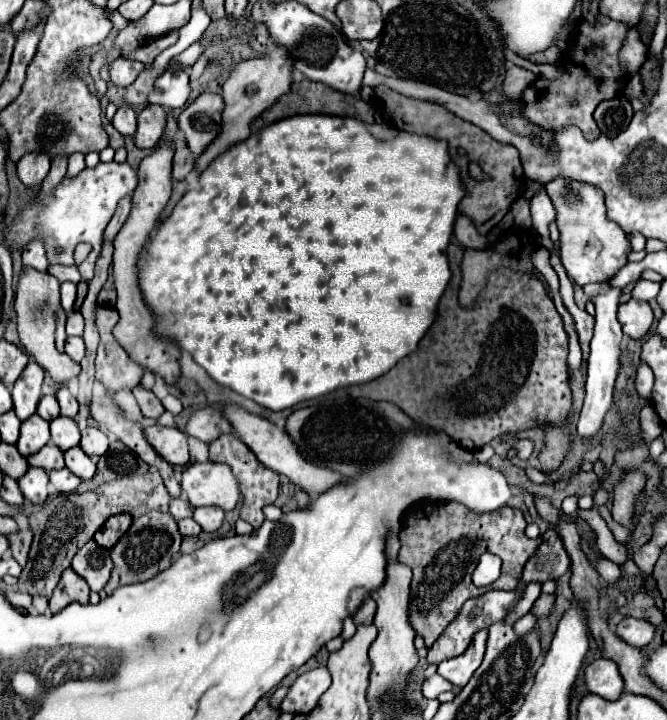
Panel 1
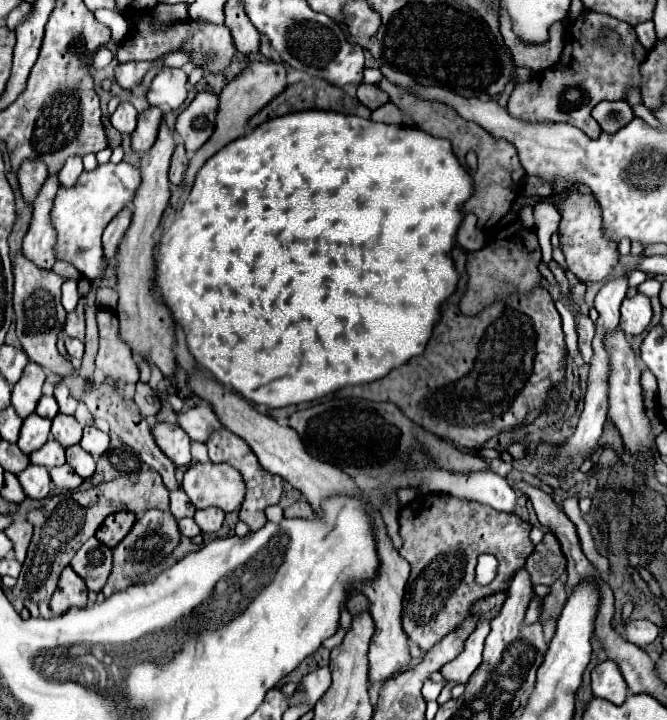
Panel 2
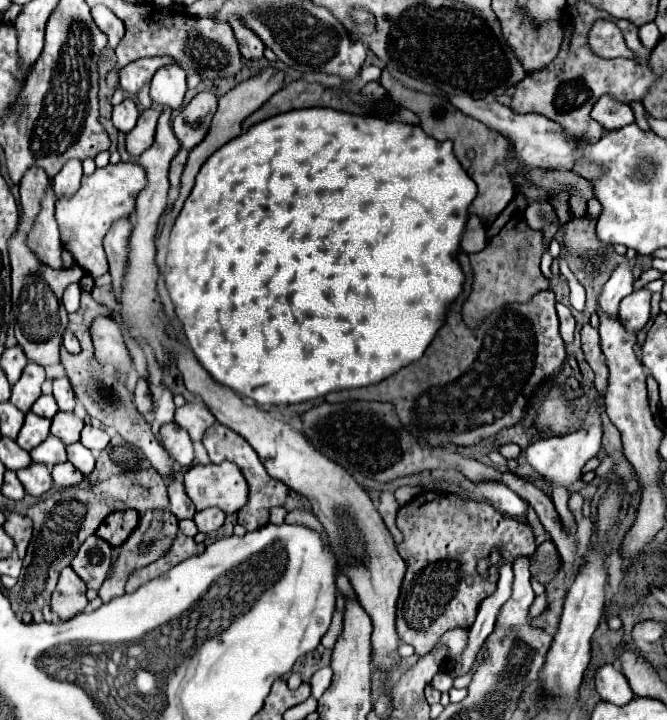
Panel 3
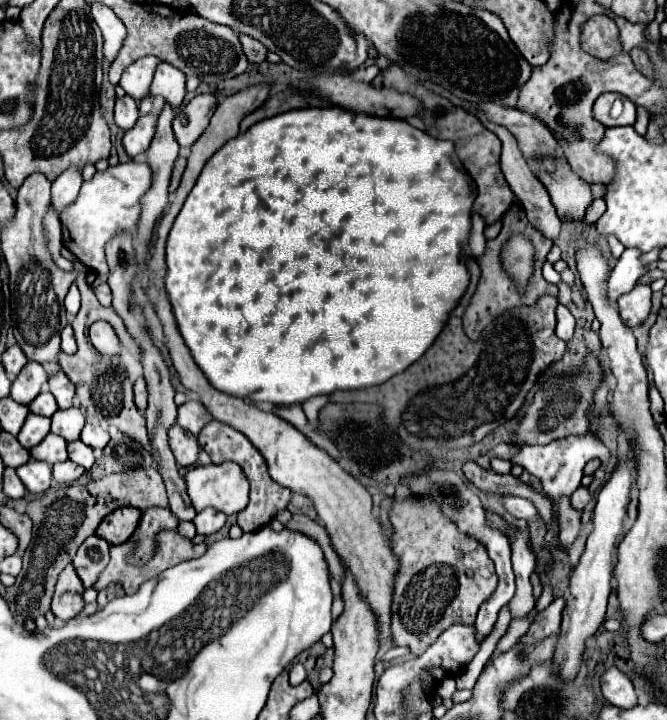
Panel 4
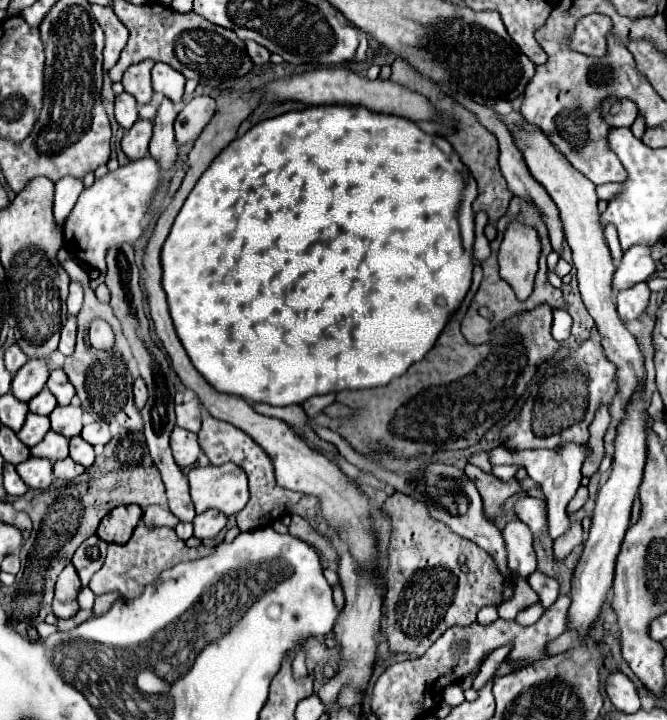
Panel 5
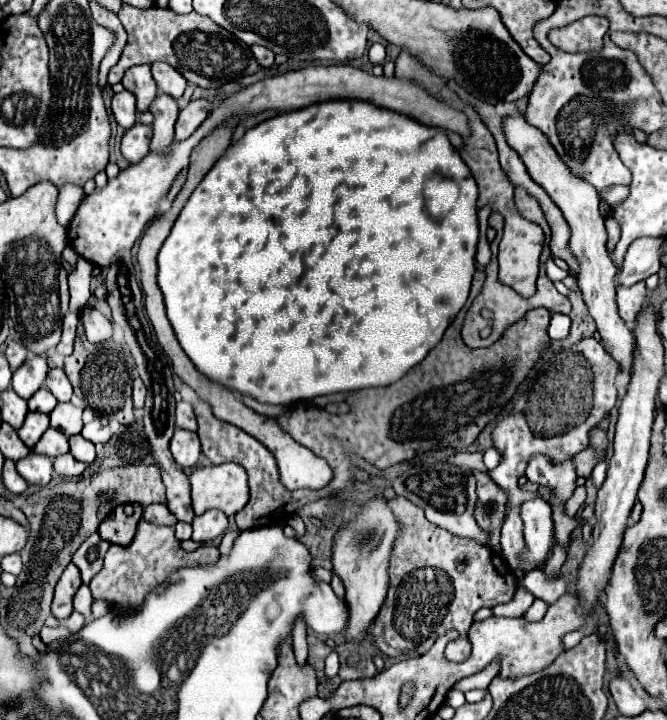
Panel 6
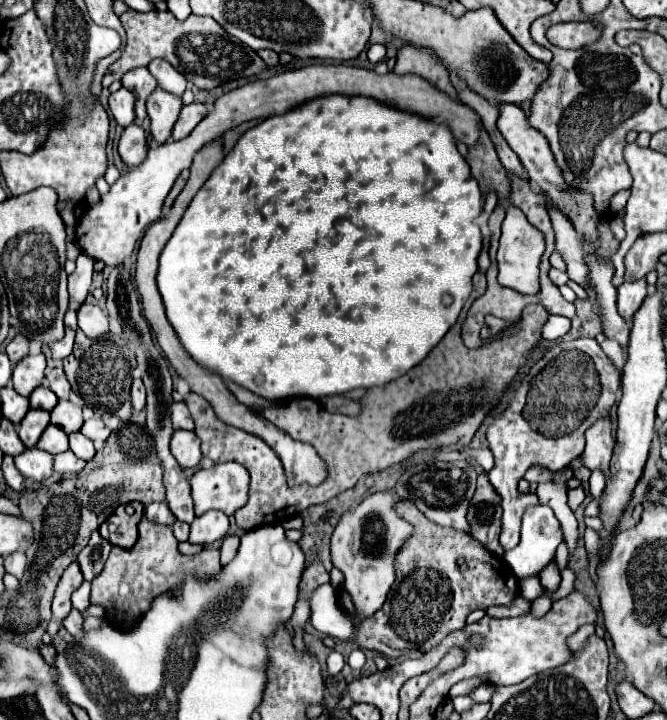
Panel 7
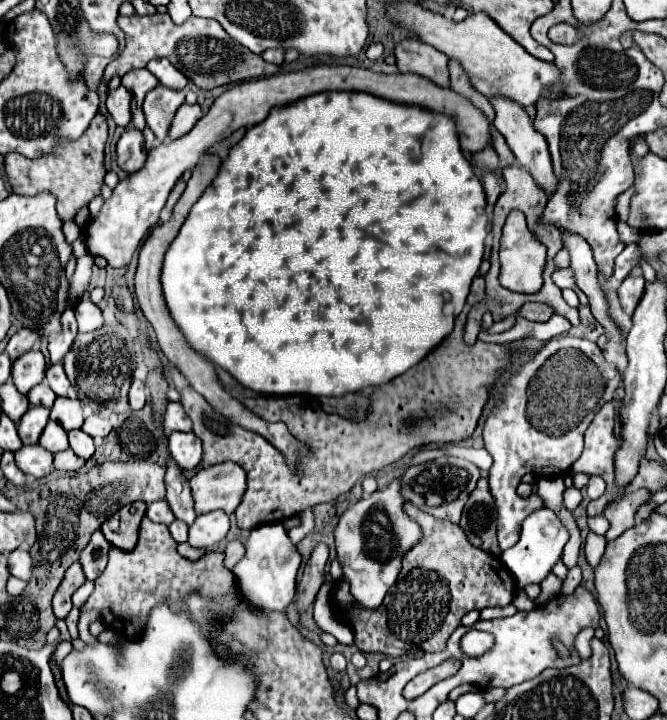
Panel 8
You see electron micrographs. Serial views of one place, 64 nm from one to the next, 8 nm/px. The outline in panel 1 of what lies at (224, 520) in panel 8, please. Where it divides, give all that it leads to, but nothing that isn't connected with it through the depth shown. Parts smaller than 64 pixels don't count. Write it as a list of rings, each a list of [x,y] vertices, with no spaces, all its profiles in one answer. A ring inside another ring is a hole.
[[[196,508],[194,510],[194,520],[202,526],[204,532],[216,532],[222,526],[224,520],[224,510],[222,508]]]

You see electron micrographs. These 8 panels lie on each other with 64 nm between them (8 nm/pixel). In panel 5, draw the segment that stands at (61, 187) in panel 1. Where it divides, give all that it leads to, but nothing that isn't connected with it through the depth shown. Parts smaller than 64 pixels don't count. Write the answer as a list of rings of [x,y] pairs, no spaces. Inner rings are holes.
[[[150,156],[128,162],[104,178],[96,180],[80,194],[68,222],[64,224],[64,248],[80,262],[106,272],[106,252],[116,244],[134,244],[144,230],[144,218],[150,210],[156,188],[160,188],[162,170]]]

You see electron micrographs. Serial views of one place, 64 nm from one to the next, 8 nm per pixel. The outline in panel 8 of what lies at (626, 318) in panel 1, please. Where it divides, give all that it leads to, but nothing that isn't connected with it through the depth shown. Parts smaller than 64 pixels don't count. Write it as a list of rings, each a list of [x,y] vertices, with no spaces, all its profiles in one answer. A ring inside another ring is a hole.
[[[626,276],[626,280],[622,282],[622,286],[618,288],[618,298],[620,298],[620,306],[626,314],[632,314],[640,302],[640,296],[644,292],[644,278],[642,276]]]

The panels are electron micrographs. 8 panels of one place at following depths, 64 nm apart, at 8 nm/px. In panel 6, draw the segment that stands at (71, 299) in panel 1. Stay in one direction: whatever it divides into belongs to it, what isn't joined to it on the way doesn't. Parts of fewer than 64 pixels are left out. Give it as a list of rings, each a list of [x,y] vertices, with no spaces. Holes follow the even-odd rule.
[[[78,258],[76,262],[76,270],[68,276],[68,284],[70,284],[70,310],[72,312],[80,312],[88,298],[90,298],[90,278],[92,278],[92,264],[84,258]]]

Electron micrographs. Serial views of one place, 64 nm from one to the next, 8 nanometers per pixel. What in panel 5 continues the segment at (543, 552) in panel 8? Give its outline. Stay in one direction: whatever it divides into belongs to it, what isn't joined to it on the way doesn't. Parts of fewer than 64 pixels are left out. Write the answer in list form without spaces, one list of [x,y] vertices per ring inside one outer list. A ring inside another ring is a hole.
[[[522,496],[514,504],[516,516],[528,524],[534,540],[540,540],[542,534],[548,532],[548,516],[546,516],[546,502],[542,498],[532,498],[532,496]]]

